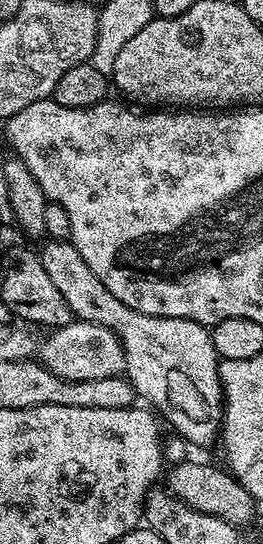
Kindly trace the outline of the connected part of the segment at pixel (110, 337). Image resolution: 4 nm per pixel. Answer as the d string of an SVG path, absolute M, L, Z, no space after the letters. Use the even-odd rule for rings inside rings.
M72 320L64 326L56 326L50 331L47 340L42 341L37 358L43 366L65 380L105 380L105 376L120 376L126 371L125 352L121 348L121 340L109 328L92 322Z

